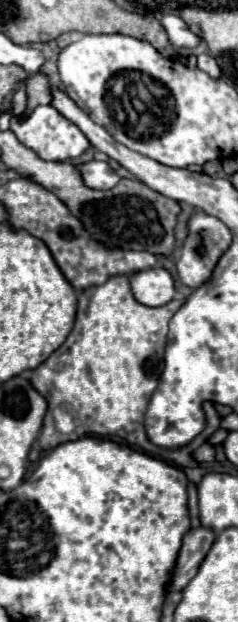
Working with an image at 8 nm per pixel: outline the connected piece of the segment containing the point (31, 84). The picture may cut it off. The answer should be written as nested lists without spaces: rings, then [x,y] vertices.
[[[46,74],[28,76],[24,82],[26,82],[26,94],[28,94],[28,108],[24,110],[22,118],[28,118],[36,106],[48,104],[52,98],[50,98],[50,82]]]

